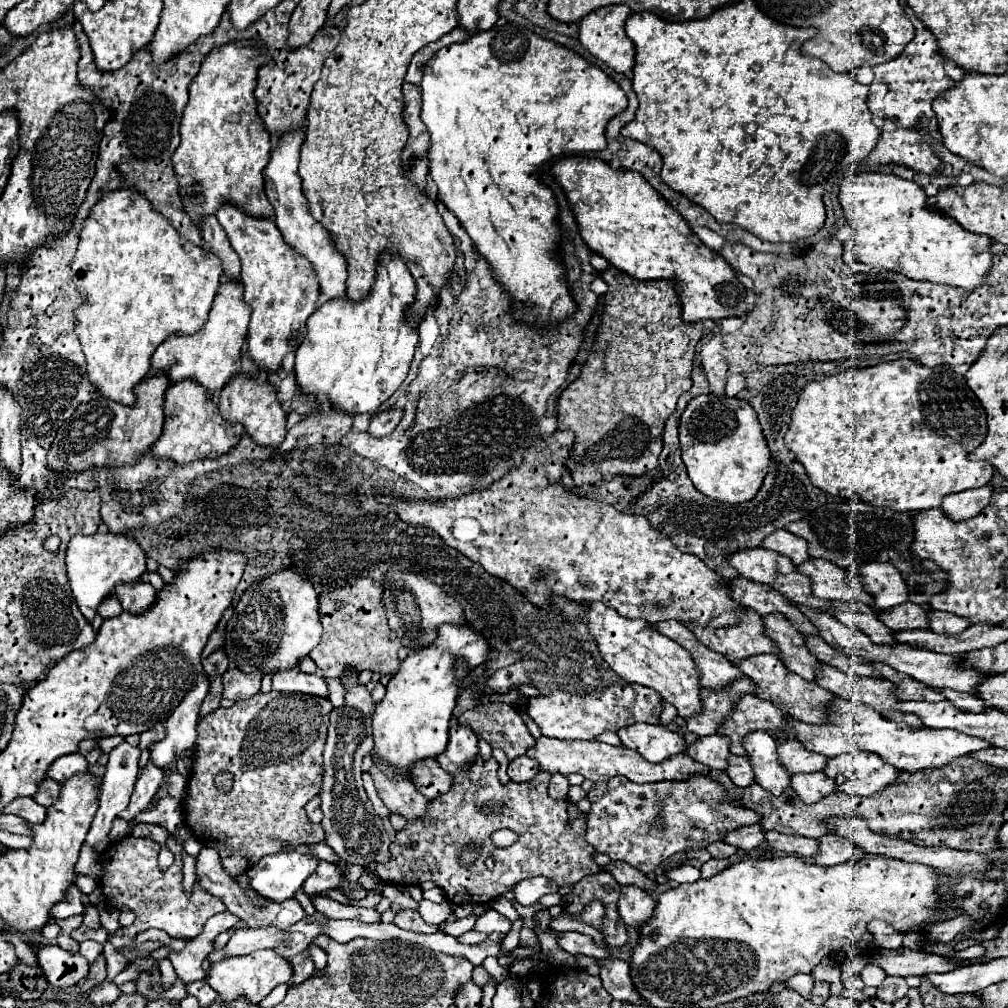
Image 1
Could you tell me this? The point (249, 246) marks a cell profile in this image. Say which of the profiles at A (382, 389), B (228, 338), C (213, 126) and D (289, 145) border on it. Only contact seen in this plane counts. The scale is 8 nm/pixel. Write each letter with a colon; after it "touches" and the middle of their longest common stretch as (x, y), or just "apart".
A: touches (306, 328)
B: touches (249, 311)
C: touches (242, 211)
D: touches (298, 253)

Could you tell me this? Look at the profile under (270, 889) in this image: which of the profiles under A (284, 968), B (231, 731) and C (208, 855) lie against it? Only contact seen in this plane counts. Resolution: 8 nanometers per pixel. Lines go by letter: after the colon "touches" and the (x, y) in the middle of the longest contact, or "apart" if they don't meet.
A: apart
B: touches (260, 858)
C: touches (269, 897)

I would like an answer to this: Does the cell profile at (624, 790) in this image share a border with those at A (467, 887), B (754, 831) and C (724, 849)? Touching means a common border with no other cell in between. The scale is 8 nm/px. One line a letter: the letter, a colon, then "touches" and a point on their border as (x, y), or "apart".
A: touches (586, 840)
B: touches (739, 828)
C: touches (714, 841)

